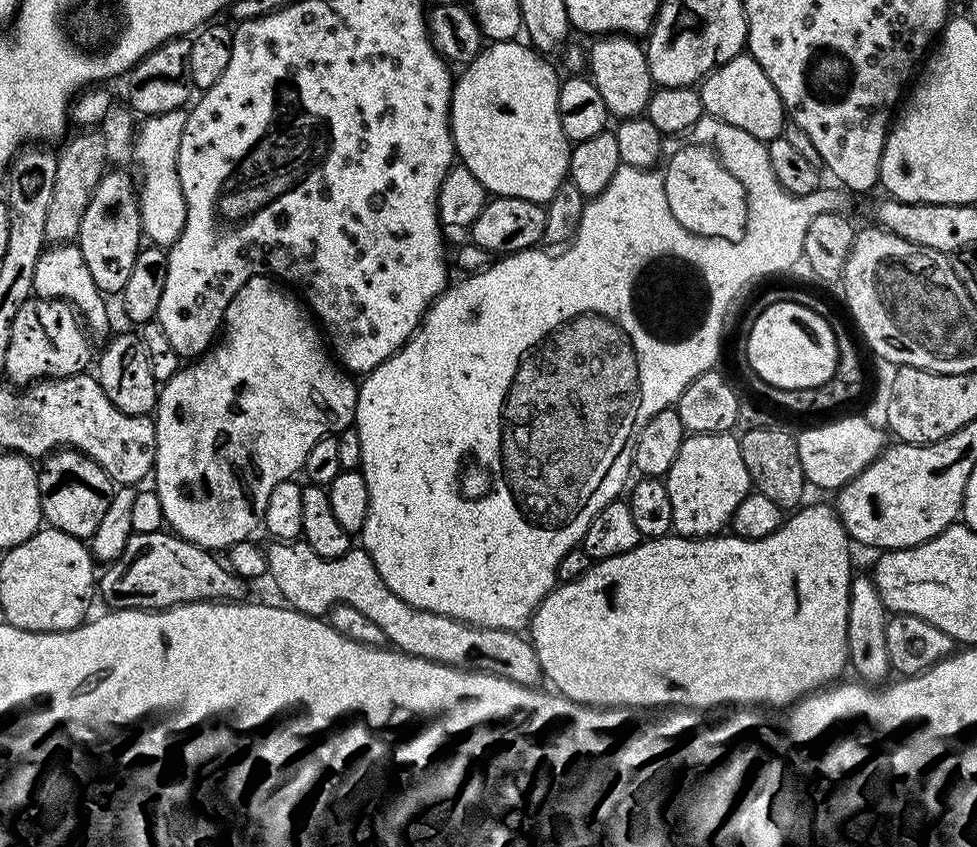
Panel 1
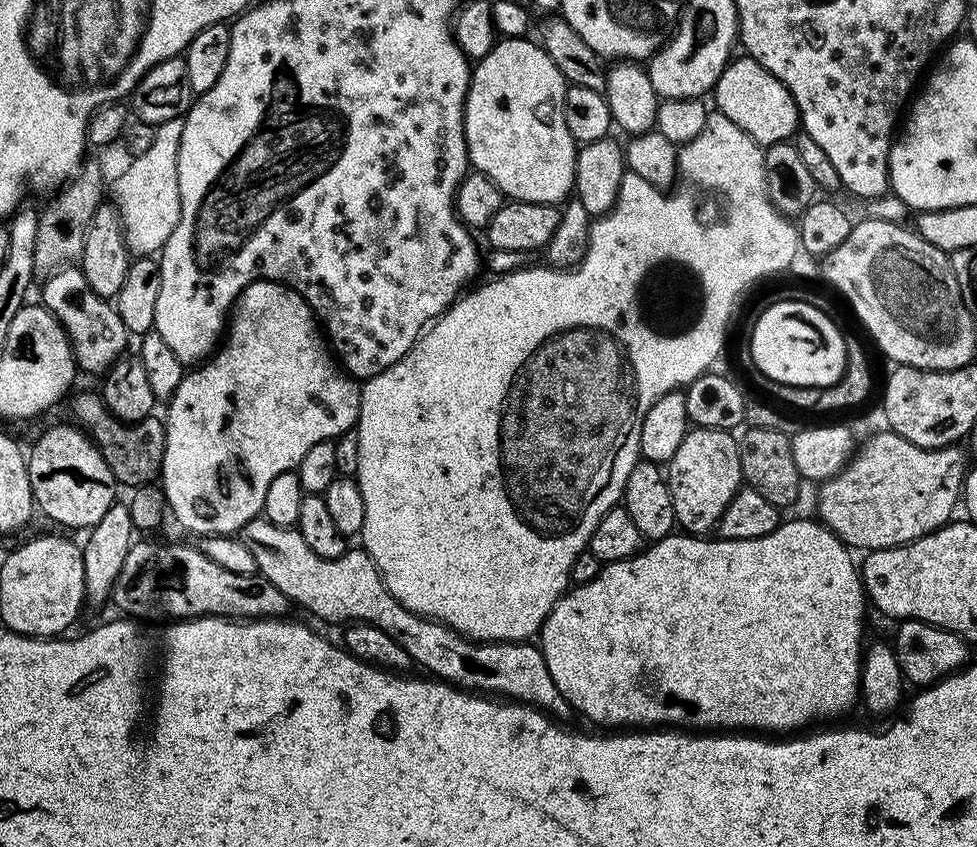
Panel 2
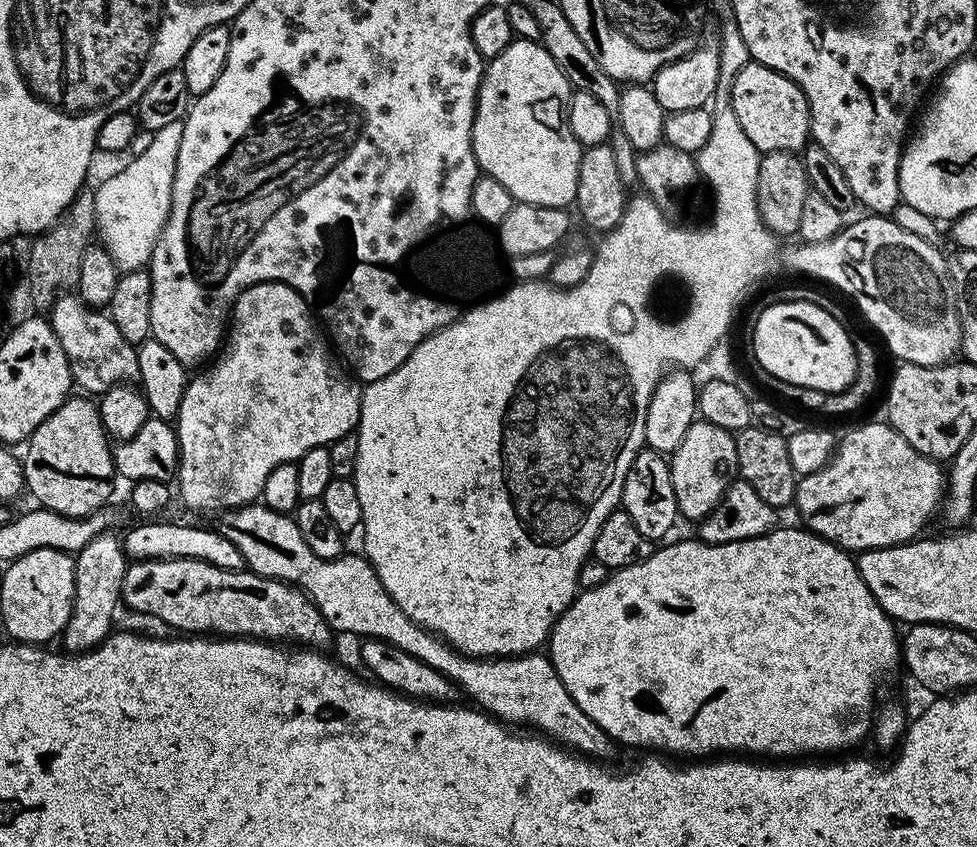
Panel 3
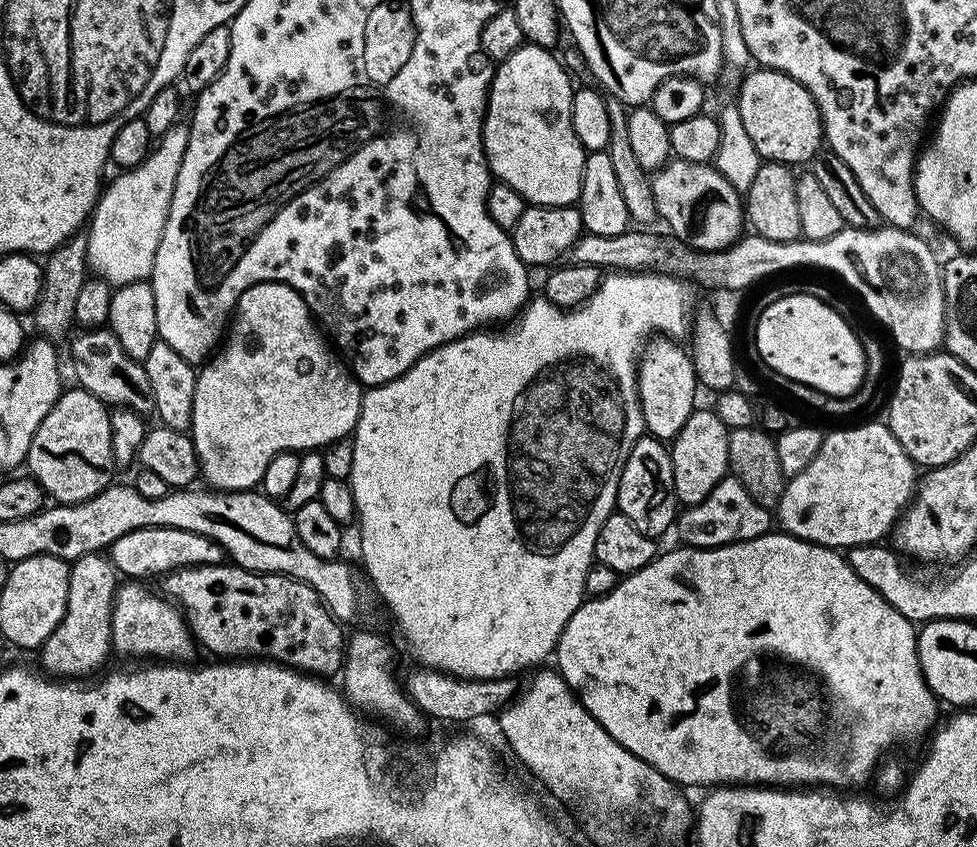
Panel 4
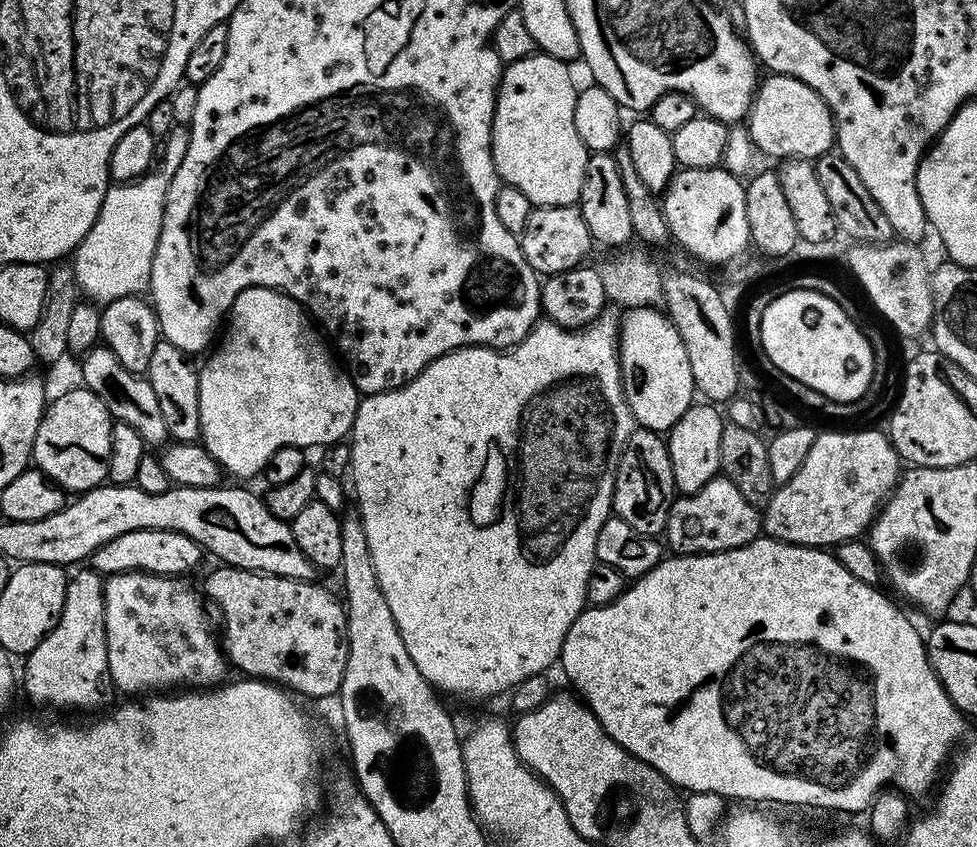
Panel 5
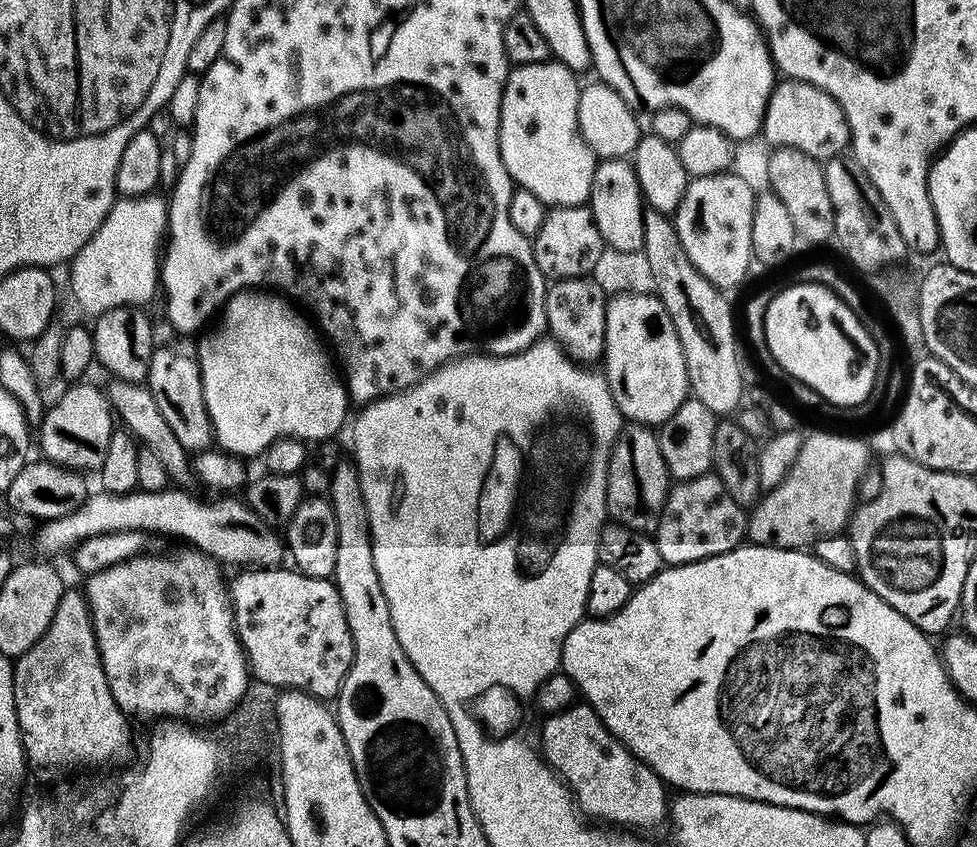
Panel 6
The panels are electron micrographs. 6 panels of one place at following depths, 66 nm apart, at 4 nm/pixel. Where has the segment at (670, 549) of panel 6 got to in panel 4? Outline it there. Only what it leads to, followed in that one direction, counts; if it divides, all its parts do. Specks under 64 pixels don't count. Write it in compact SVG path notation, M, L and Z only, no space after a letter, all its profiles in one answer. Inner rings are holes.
M729 474L720 479L718 486L714 486L714 490L710 490L702 502L687 505L679 513L674 528L680 531L681 545L689 548L721 548L727 544L736 544L739 540L765 536L773 524L773 513L758 506L758 502L750 498L746 486L742 486L736 476Z

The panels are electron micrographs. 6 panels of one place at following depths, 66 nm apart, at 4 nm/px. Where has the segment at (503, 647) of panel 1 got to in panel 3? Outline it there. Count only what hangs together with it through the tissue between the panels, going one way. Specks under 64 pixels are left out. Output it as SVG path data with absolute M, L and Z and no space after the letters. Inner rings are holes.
M260 502L225 511L221 516L224 517L221 518L220 524L218 523L218 531L226 538L230 538L230 542L234 542L238 550L242 550L245 565L260 576L269 576L272 580L284 580L288 584L295 584L297 588L302 588L316 603L322 618L333 633L353 632L356 638L373 638L390 642L398 650L406 654L414 654L414 658L426 662L426 666L434 666L434 670L455 681L463 693L465 690L474 699L471 701L479 705L483 711L495 716L497 720L509 726L529 724L532 727L529 729L543 734L547 739L569 750L575 750L581 756L604 758L600 756L606 755L611 748L614 748L613 741L600 729L598 722L586 718L586 714L578 710L578 702L574 702L574 698L570 698L570 690L562 686L562 678L558 678L558 670L554 670L551 659L547 655L540 656L539 651L534 651L526 652L522 656L495 658L466 656L462 652L457 652L444 637L437 636L435 632L429 632L421 624L415 624L398 606L398 602L390 598L390 594L384 589L378 574L372 568L372 563L363 555L345 554L339 556L337 560L318 558L318 554L314 554L314 550L306 546L306 538L302 538L296 521L291 515L265 508Z

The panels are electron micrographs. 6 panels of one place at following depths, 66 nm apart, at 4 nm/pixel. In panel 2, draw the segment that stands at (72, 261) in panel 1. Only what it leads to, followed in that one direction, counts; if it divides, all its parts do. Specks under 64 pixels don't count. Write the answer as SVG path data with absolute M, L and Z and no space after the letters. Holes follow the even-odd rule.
M69 266L53 273L43 281L43 307L54 312L64 325L72 345L73 357L81 369L88 372L107 373L108 369L121 359L124 347L128 344L130 333L115 307L105 297L94 294L88 287L83 271Z

